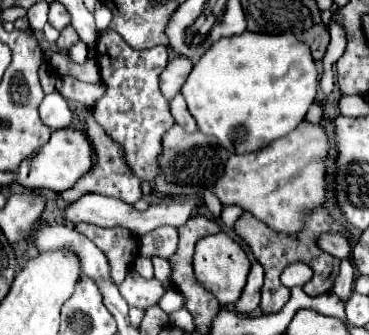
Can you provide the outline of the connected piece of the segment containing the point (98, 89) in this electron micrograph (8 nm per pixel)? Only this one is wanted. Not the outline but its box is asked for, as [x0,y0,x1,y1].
[57,77,105,107]

